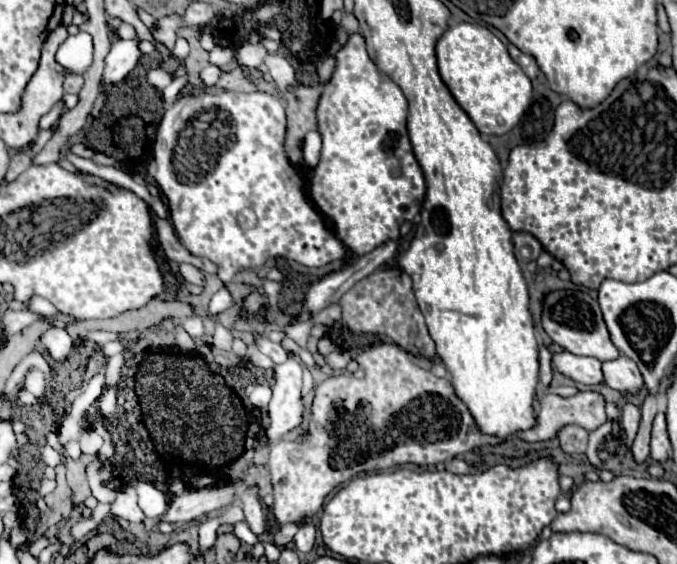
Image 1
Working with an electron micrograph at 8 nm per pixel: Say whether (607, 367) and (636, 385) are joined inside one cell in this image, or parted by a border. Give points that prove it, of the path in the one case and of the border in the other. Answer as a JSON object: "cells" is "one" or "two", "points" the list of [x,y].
{"cells":"one","points":[[622,374]]}

